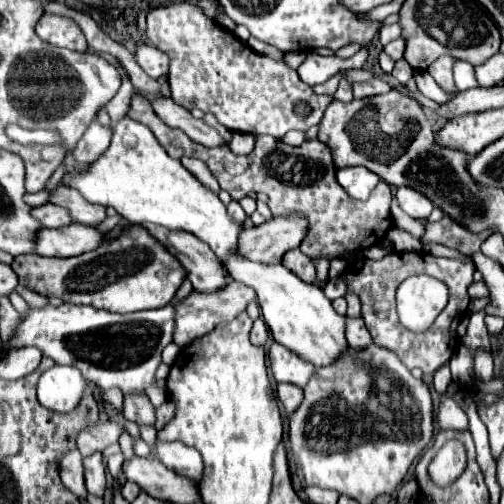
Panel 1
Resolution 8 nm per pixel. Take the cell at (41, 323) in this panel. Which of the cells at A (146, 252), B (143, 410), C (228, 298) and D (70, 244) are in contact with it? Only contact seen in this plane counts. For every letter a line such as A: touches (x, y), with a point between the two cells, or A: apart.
A: touches (115, 312)
B: touches (133, 391)
C: touches (174, 322)
D: apart

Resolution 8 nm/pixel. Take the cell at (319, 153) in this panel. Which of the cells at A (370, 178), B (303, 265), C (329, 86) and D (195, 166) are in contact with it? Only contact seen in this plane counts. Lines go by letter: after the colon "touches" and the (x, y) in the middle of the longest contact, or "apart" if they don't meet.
A: touches (348, 193)
B: touches (305, 254)
C: apart
D: touches (206, 166)

